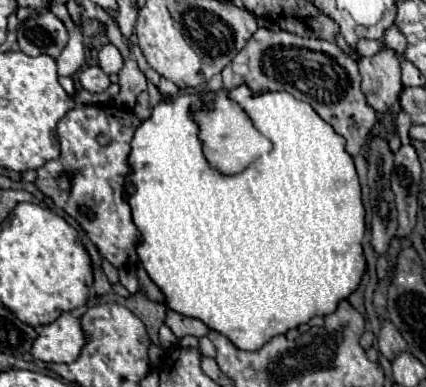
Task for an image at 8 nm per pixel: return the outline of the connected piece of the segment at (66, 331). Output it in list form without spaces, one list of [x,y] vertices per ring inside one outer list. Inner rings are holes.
[[[64,312],[58,320],[44,326],[38,338],[32,344],[30,354],[42,362],[74,362],[80,354],[80,348],[86,342],[86,334],[82,334],[80,320]]]

